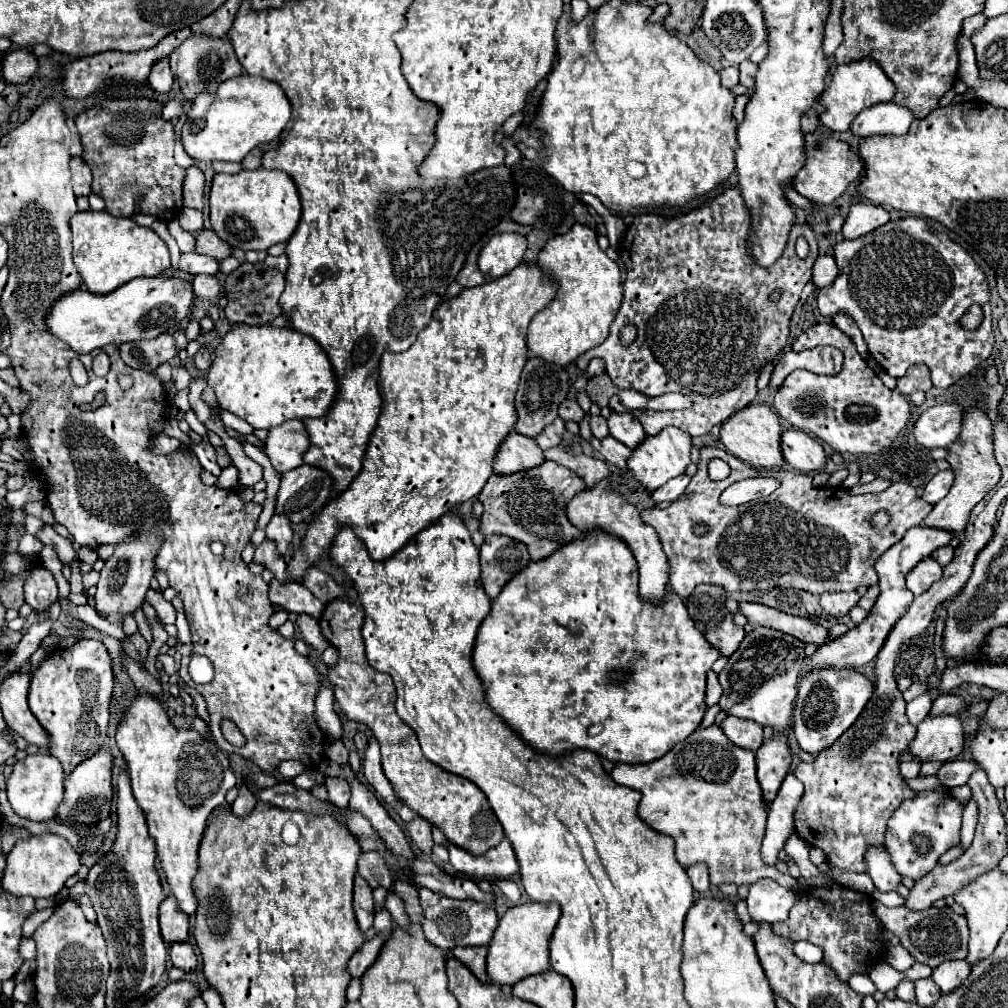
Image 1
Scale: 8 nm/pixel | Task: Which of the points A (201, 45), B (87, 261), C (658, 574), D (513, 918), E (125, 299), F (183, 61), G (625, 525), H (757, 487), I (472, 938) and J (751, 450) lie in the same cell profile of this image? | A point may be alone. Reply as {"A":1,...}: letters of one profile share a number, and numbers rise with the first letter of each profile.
{"A":1,"B":2,"C":3,"D":4,"E":5,"F":1,"G":3,"H":6,"I":7,"J":8}

